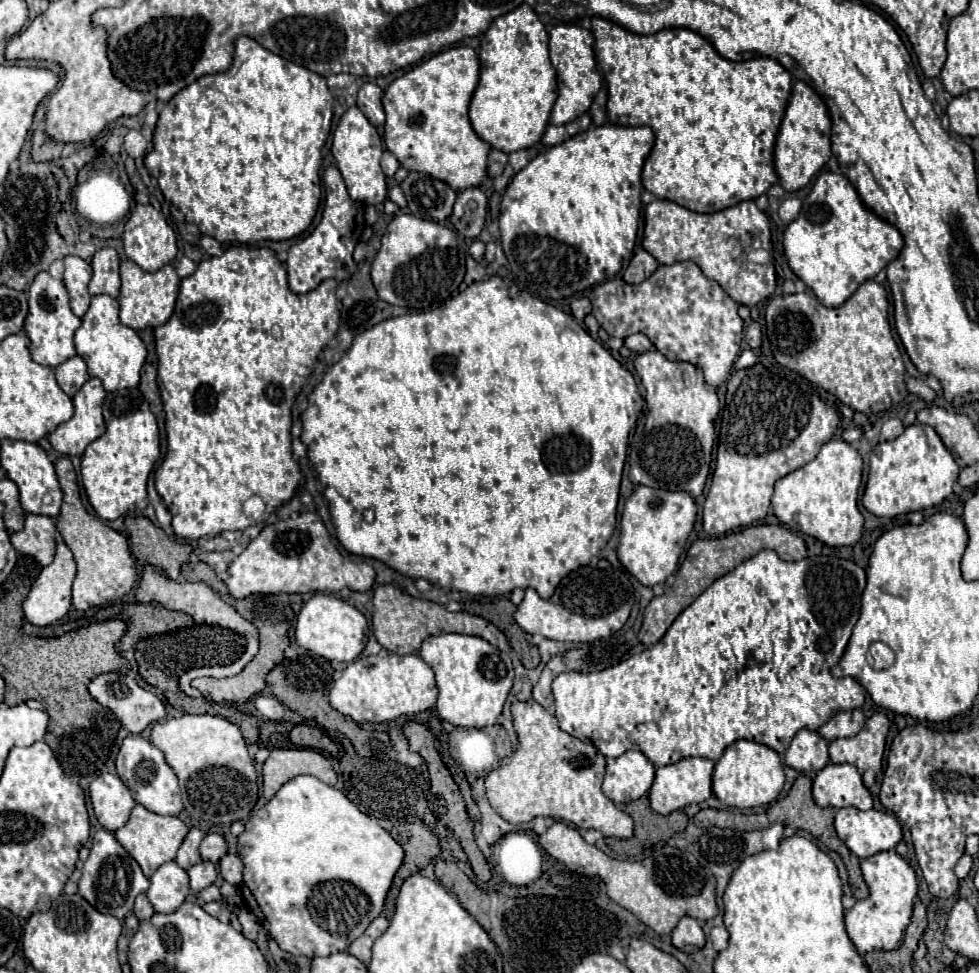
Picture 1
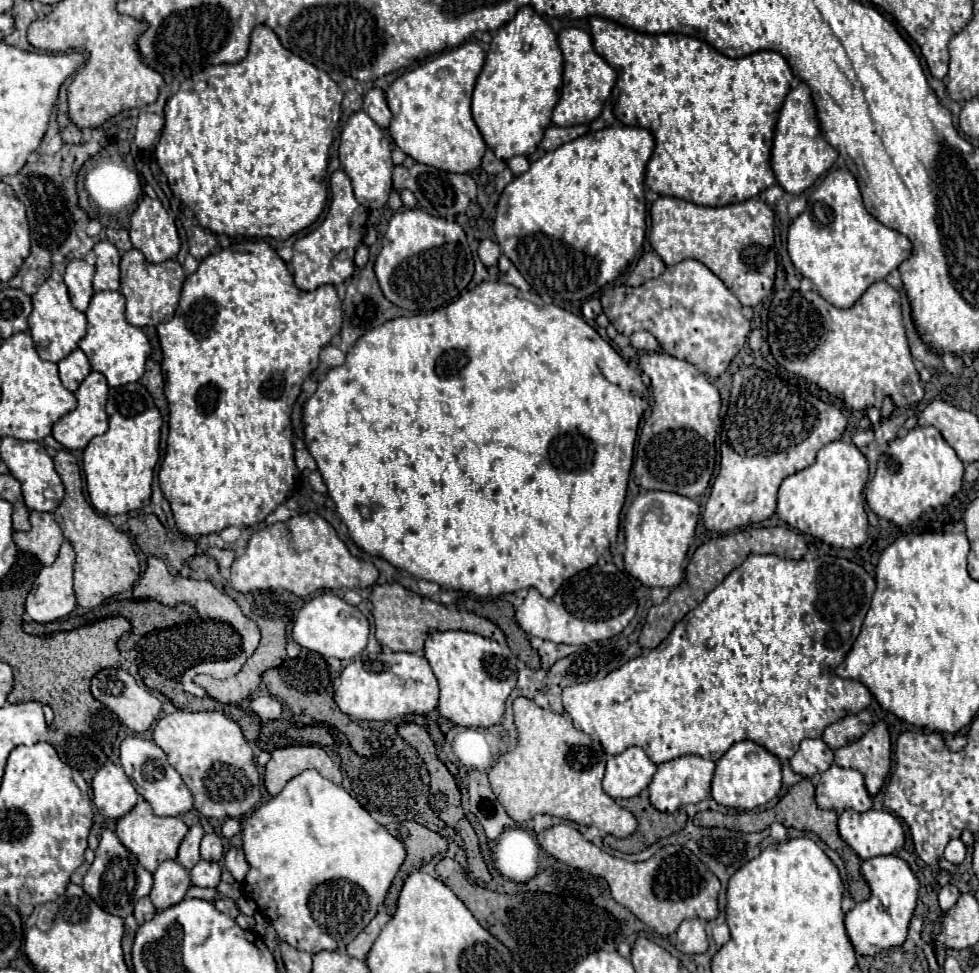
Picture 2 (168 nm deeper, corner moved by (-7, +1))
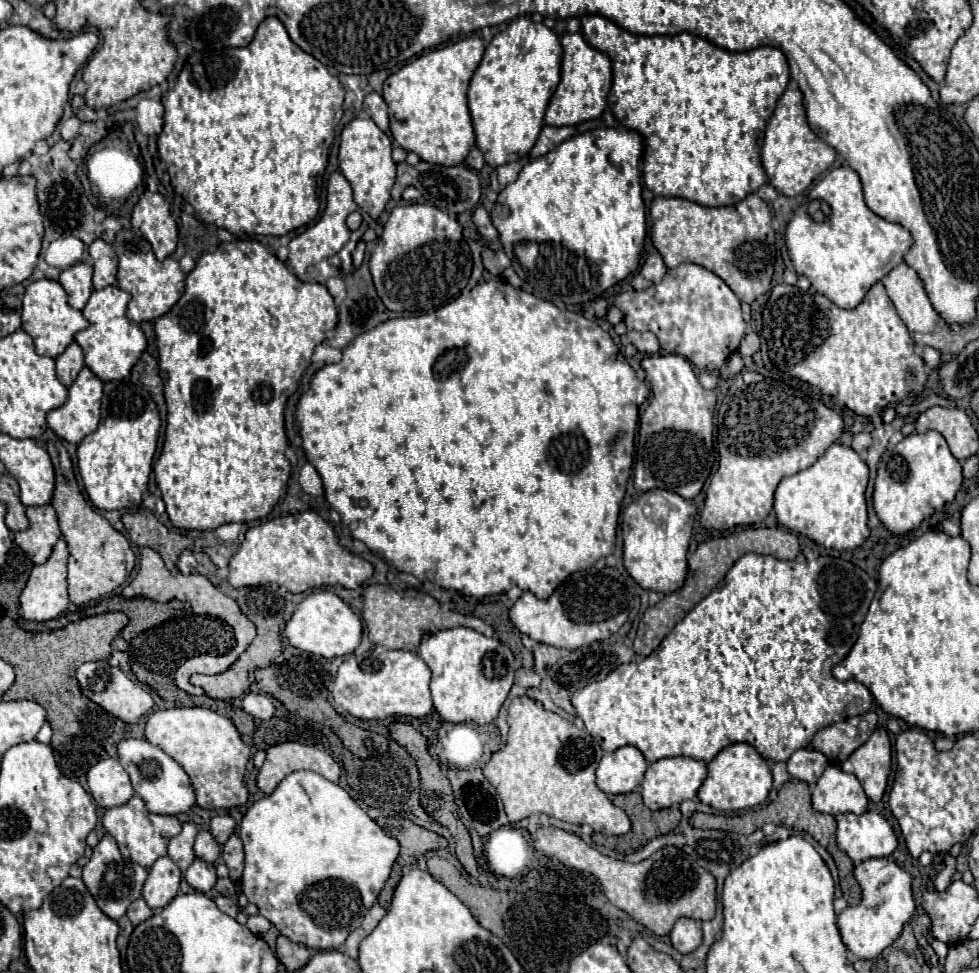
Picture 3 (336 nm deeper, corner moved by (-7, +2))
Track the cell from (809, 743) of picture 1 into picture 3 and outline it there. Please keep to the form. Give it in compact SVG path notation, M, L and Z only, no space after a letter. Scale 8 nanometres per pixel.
M798 749L788 759L788 773L794 779L800 779L800 781L806 781L808 785L814 785L820 779L820 775L824 773L826 765L828 765L828 759L820 751Z

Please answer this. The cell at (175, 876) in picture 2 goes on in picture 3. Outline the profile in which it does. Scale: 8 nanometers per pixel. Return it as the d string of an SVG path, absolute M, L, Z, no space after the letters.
M160 857L150 869L148 869L148 879L144 881L142 897L152 909L160 909L168 905L180 887L182 873L178 865L170 857Z

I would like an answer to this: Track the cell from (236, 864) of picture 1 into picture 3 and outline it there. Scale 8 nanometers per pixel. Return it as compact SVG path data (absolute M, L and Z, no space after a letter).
M230 835L230 839L224 843L222 857L230 869L230 879L238 883L242 877L242 869L244 869L244 849L242 849L242 841L238 835Z

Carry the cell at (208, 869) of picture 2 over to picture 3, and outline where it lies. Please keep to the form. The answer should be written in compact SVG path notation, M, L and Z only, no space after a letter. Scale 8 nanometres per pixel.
M196 859L188 867L188 871L184 873L184 879L186 879L186 883L192 889L202 891L202 893L208 893L214 887L214 883L216 883L216 869L214 869L212 863L206 863L202 859Z

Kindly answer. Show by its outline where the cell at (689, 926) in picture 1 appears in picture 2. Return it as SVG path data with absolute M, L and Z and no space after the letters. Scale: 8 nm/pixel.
M692 918L684 920L676 932L676 948L684 954L700 954L708 950L708 936L704 930L704 920Z

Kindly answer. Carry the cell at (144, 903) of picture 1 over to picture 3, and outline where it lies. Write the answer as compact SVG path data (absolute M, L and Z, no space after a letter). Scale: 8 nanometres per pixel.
M136 899L130 907L128 907L128 919L132 921L132 925L140 925L142 921L146 921L148 917L152 917L152 909L146 905L144 899Z

